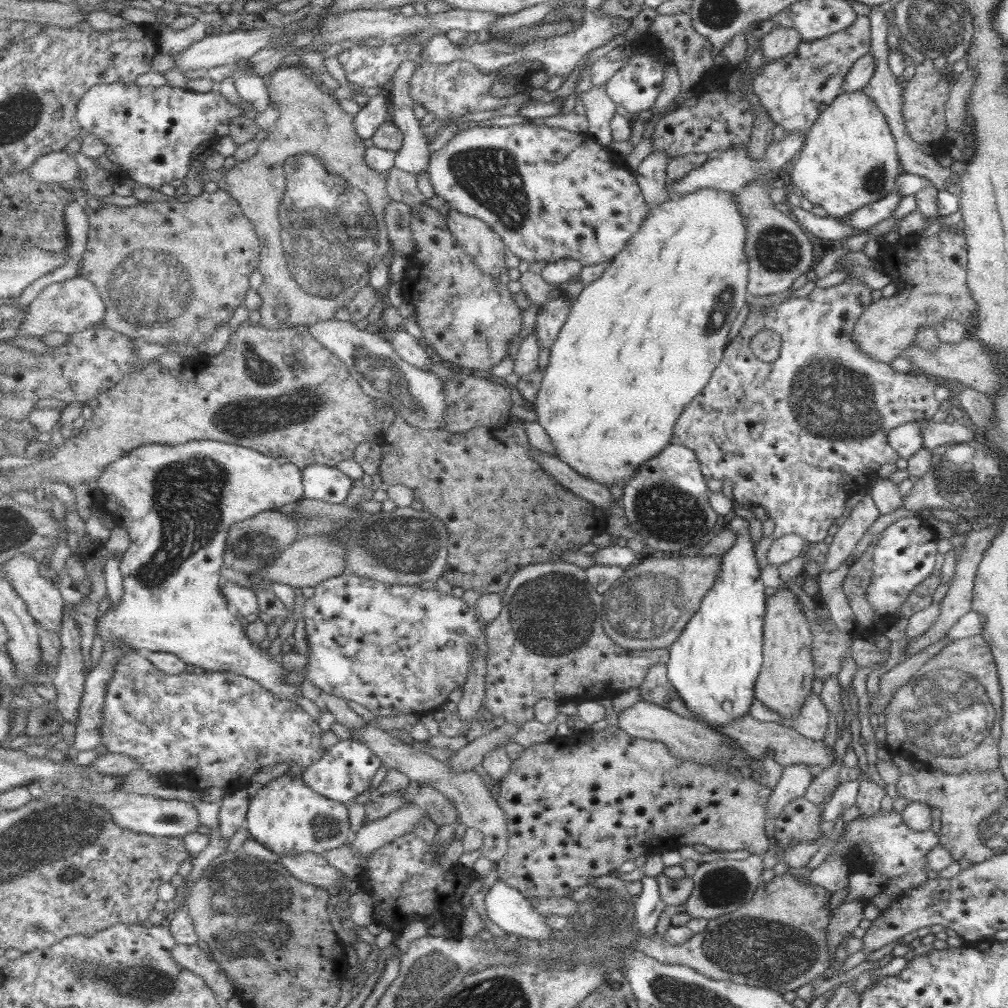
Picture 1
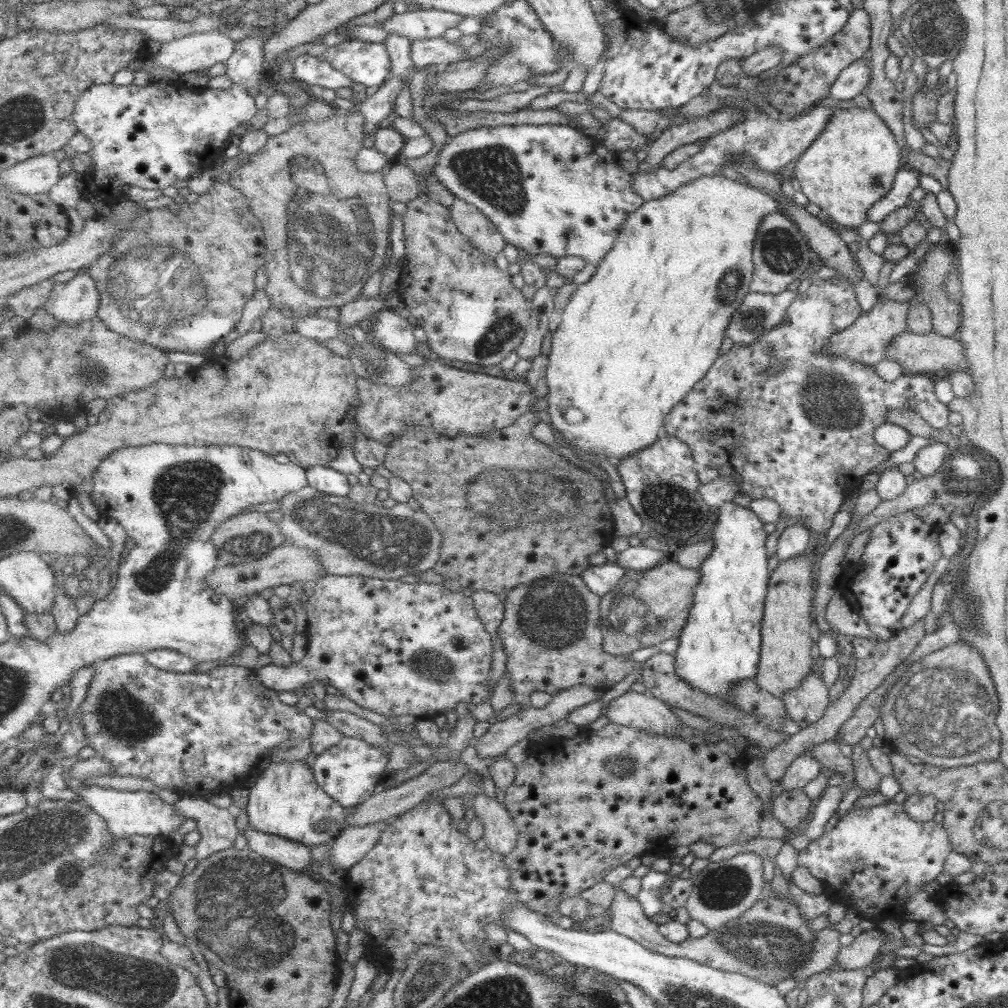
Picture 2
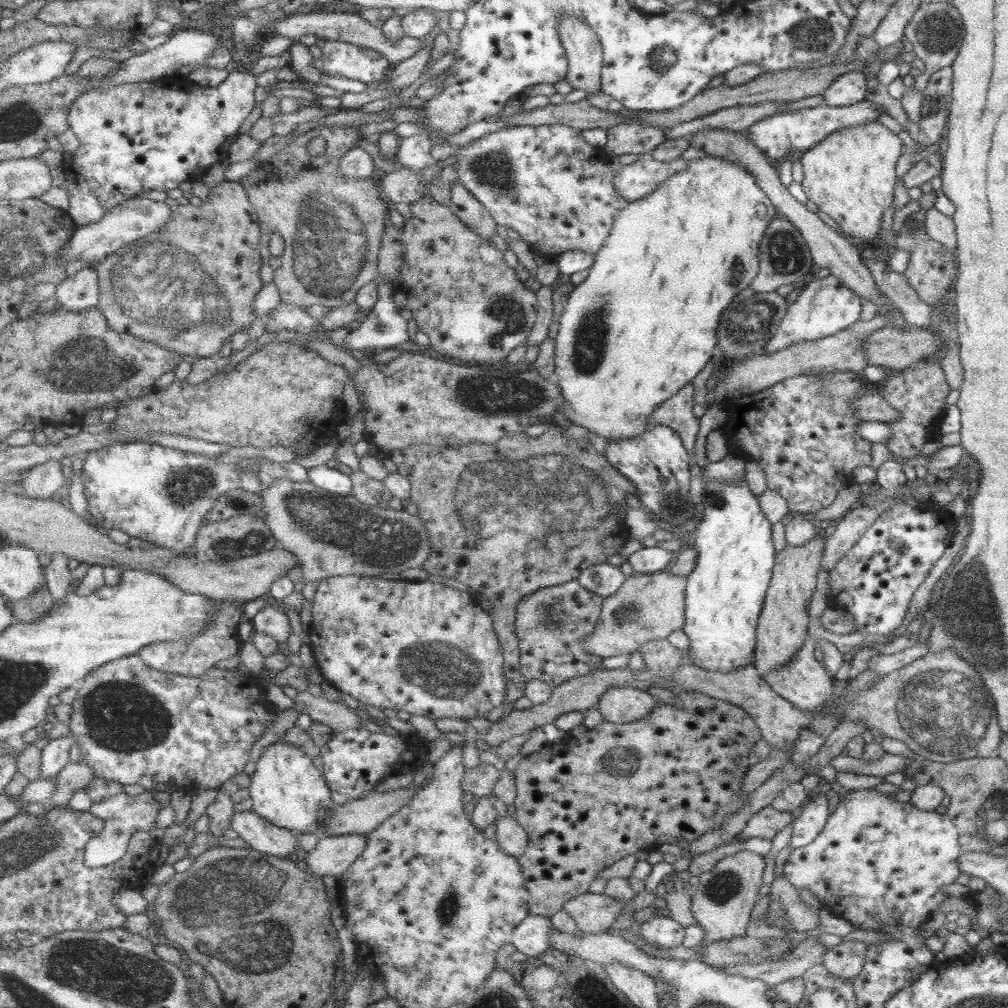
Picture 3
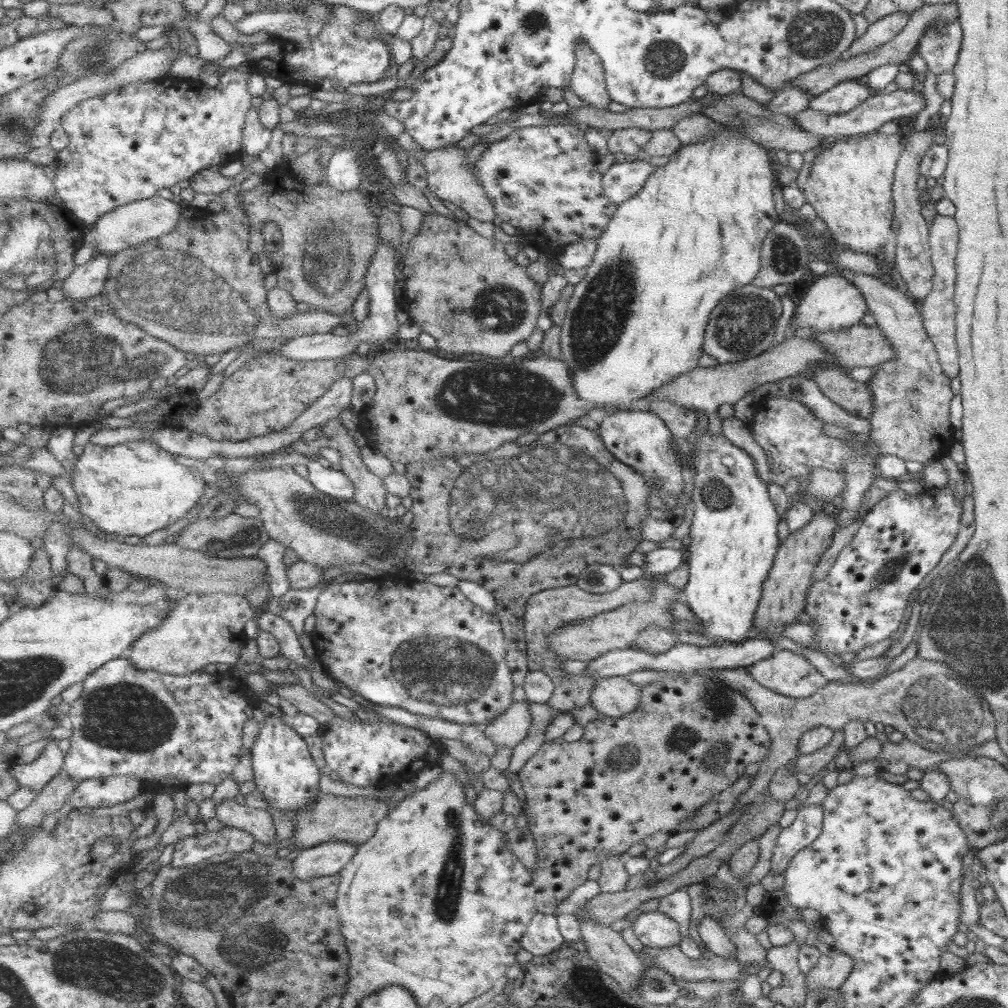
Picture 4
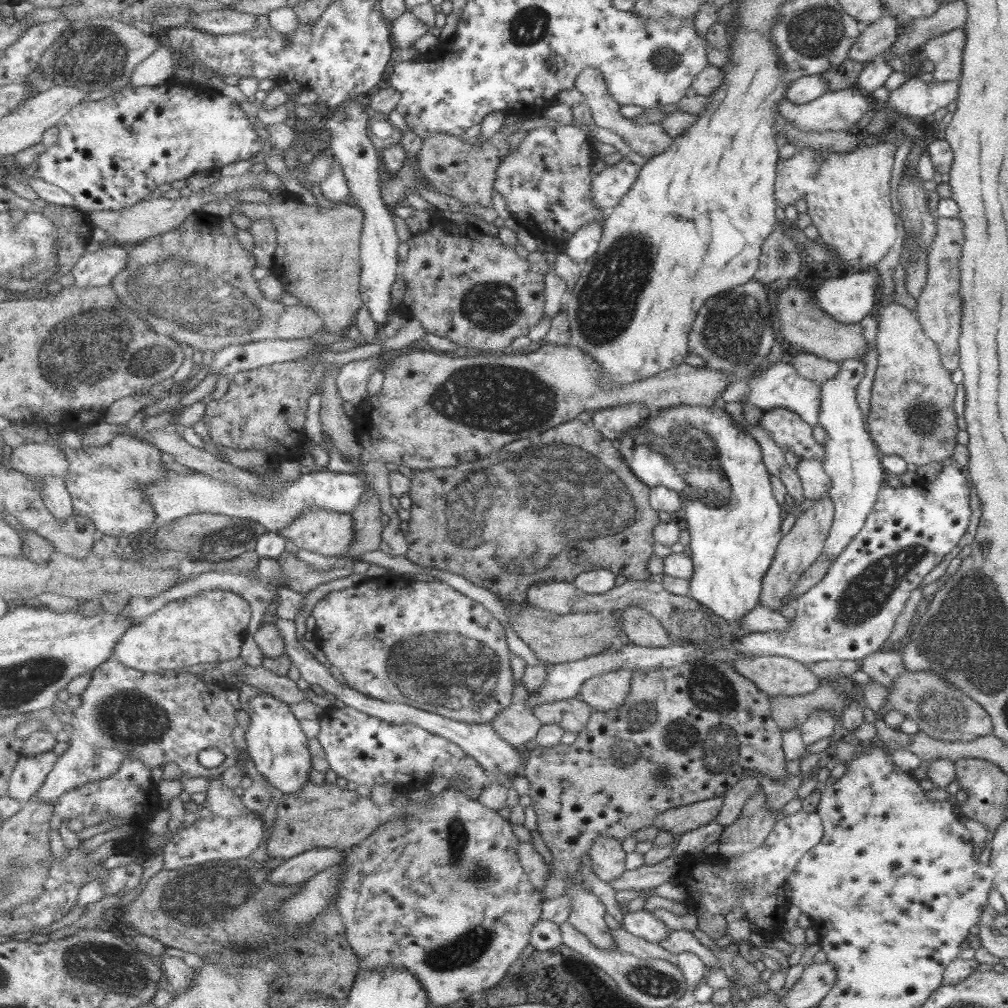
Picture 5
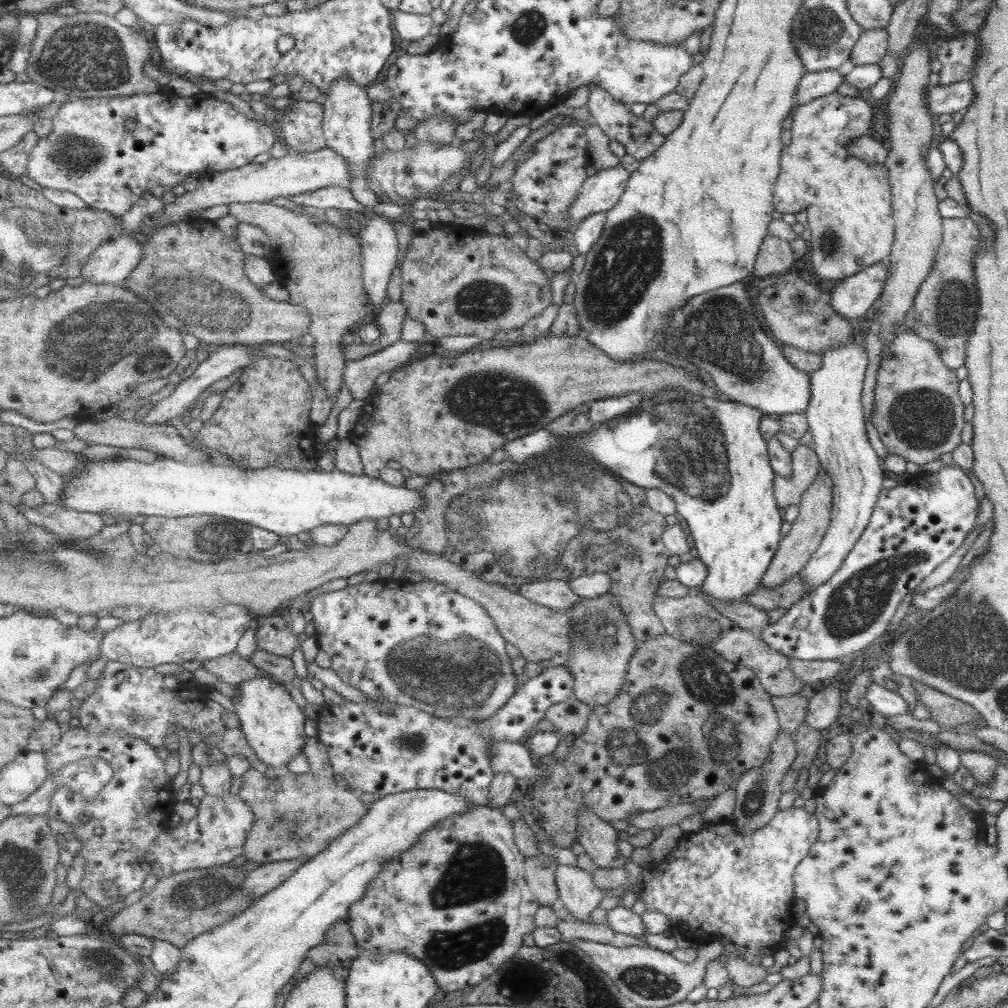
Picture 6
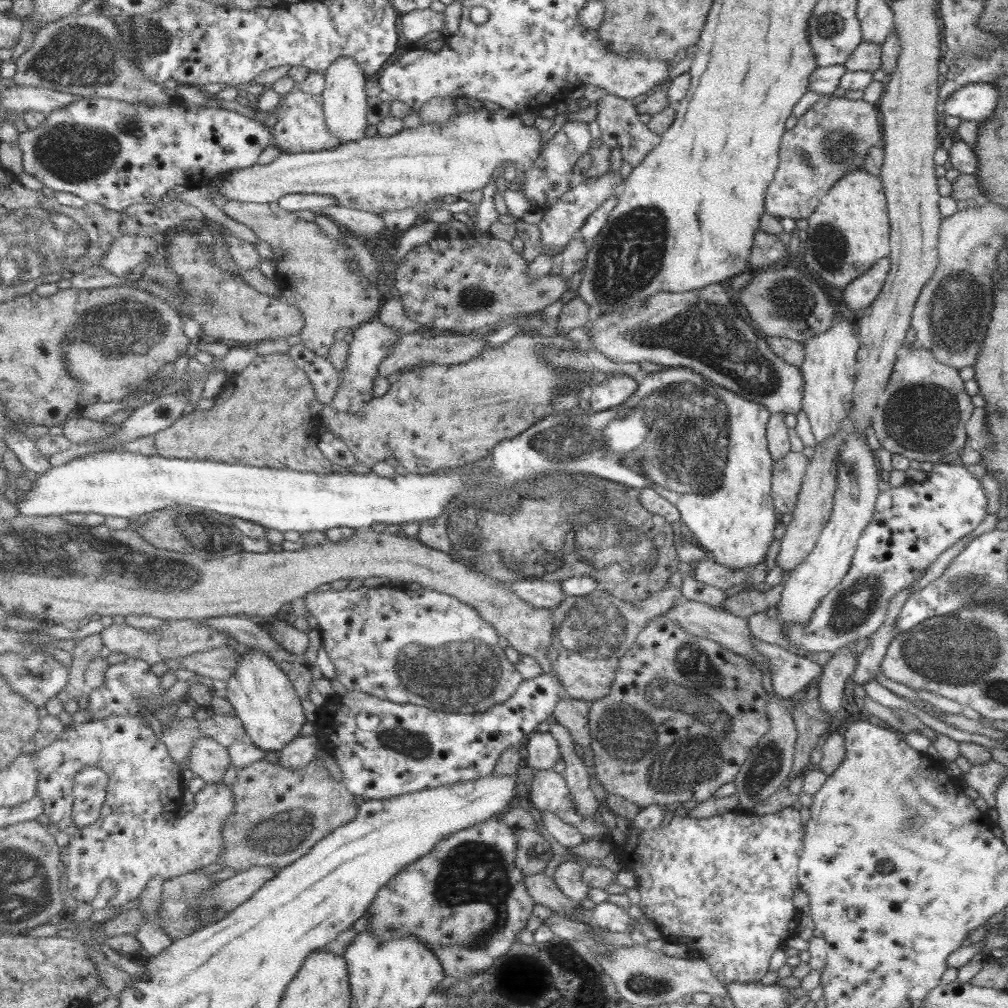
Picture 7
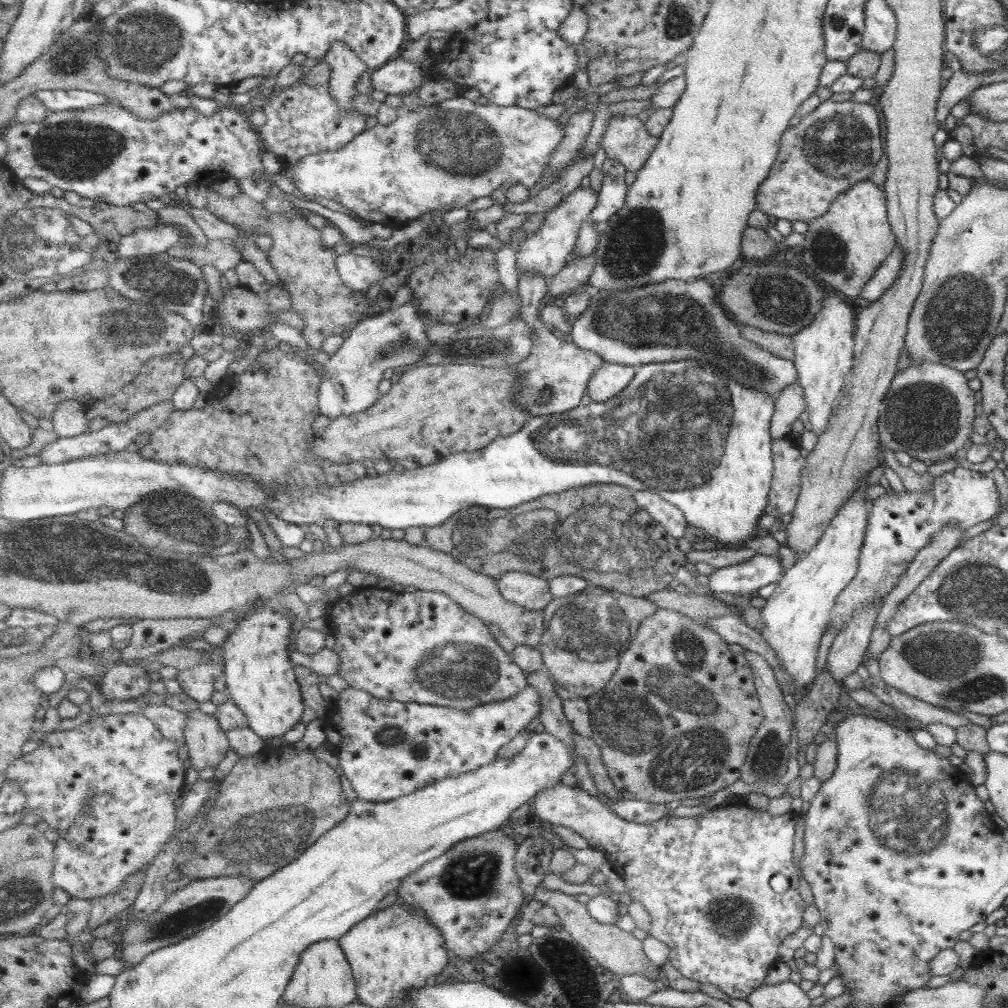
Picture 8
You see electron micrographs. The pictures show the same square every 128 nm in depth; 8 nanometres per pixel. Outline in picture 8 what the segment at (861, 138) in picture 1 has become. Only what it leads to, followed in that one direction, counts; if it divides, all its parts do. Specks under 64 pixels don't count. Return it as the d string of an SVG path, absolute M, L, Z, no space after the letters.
M859 180L835 196L827 212L807 222L801 245L805 266L838 294L857 301L863 286L893 250L895 235L886 217L886 202L882 190L873 182Z

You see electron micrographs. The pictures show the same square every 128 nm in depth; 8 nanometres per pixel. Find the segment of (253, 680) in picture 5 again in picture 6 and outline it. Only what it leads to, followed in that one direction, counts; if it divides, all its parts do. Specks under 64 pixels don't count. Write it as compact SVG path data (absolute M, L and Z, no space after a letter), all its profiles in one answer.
M236 651L201 662L202 668L216 676L218 681L226 682L230 686L240 685L249 681L249 679L259 677L259 675L269 675L273 680L279 681L261 668L257 668L250 660L241 658L239 652Z

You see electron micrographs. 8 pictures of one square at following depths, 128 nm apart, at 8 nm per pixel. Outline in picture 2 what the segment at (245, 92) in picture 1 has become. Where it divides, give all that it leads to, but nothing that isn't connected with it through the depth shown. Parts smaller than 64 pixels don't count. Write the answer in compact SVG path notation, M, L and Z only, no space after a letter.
M253 33L237 43L233 56L226 62L228 75L234 83L243 85L249 92L256 93L259 88L265 66L265 44L268 39Z

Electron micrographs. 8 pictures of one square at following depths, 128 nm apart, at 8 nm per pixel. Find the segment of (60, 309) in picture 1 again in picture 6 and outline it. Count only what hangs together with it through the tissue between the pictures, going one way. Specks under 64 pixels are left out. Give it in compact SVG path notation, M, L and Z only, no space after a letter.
M127 235L105 241L83 266L81 278L97 284L122 284L139 266L143 245L141 237Z

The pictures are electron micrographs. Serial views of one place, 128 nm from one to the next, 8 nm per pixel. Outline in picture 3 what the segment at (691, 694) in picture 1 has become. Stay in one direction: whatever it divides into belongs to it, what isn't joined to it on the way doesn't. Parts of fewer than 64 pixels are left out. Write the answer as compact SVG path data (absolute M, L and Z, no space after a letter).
M744 475L743 478L734 480L732 484L728 484L728 482L720 482L719 480L708 480L708 482L704 484L704 491L705 493L703 493L703 496L705 497L703 497L701 502L703 508L703 519L701 519L699 524L696 526L697 529L694 531L694 548L695 552L697 552L697 557L695 557L695 569L693 569L693 572L688 576L686 624L683 630L689 638L689 657L691 657L691 663L693 663L693 665L697 665L707 671L731 672L739 670L739 667L746 666L747 663L751 663L754 658L758 615L760 614L765 589L767 588L772 573L776 555L771 542L772 524L769 523L769 521L767 521L767 517L763 515L763 511L761 511L761 507L759 507L758 496L751 493L751 490L747 487Z

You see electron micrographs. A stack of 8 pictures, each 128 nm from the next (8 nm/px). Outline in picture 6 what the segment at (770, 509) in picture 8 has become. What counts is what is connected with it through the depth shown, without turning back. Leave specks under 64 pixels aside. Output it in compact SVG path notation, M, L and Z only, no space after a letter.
M798 442L790 453L791 473L784 478L774 476L772 491L778 508L785 508L789 504L798 505L801 495L816 478L819 464L815 452L806 447L805 443Z

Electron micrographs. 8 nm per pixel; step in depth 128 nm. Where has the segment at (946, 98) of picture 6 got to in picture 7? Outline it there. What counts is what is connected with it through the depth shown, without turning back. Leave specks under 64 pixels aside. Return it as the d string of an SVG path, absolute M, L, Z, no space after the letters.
M995 83L965 84L956 92L951 92L951 96L947 96L947 100L943 100L943 104L939 104L938 108L943 110L945 115L957 116L962 120L973 120L973 122L979 123L987 120L987 116L995 114L999 98L1001 98L1001 93Z

